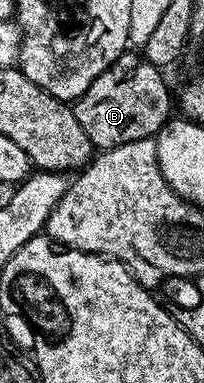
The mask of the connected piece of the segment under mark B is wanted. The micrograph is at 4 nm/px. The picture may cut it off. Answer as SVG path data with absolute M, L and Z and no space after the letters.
M126 50L120 55L117 60L109 66L105 72L98 74L98 78L94 78L94 82L90 82L90 88L86 90L84 94L76 99L76 101L71 105L72 113L74 118L78 118L78 126L82 126L82 130L86 130L86 138L90 138L93 149L103 150L106 148L113 148L114 146L120 146L126 142L136 142L138 140L151 140L155 137L156 133L159 132L160 127L167 124L170 119L170 113L168 111L173 111L174 108L174 96L168 93L168 84L164 81L165 73L161 69L157 68L156 65L151 64L145 56L143 56L139 51L132 52L136 50Z

